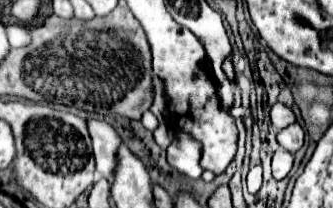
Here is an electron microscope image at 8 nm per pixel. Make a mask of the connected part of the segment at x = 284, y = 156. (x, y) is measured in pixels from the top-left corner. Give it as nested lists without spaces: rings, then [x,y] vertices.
[[[285,149],[275,151],[275,155],[273,155],[273,177],[275,179],[287,177],[291,167],[293,167],[293,155],[289,151],[285,151]]]

